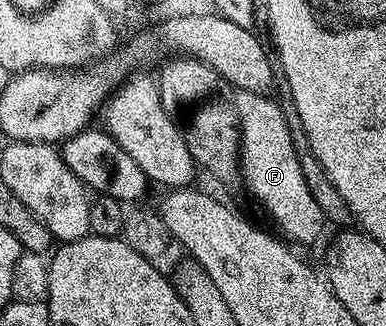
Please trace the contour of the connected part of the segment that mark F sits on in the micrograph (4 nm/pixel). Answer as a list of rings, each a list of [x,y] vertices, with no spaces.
[[[240,93],[237,105],[241,182],[247,185],[248,192],[257,201],[263,202],[268,216],[279,225],[280,235],[286,236],[292,243],[317,241],[325,227],[325,219],[317,200],[313,200],[313,192],[309,192],[309,184],[305,184],[305,176],[293,148],[293,136],[289,132],[289,124],[285,124],[279,102],[267,94]]]

